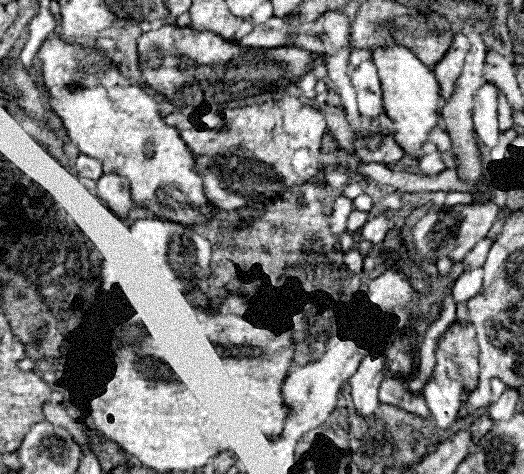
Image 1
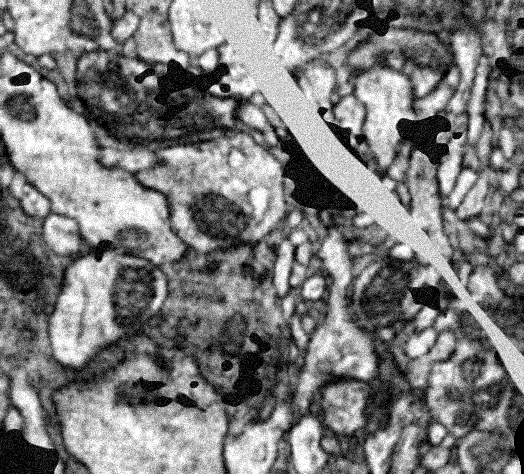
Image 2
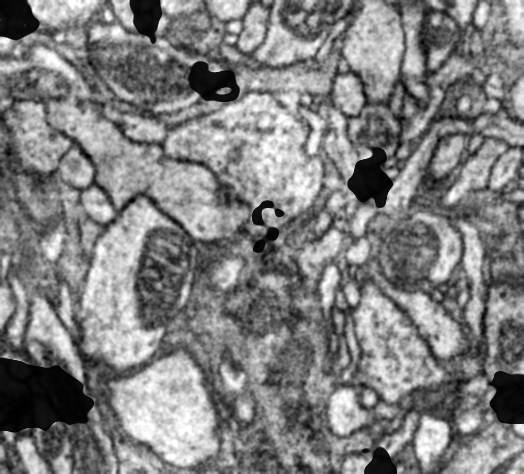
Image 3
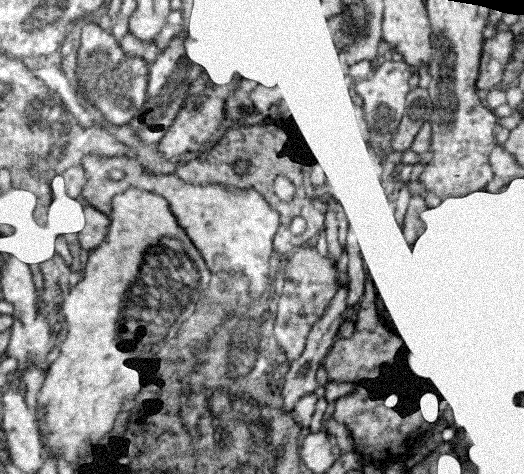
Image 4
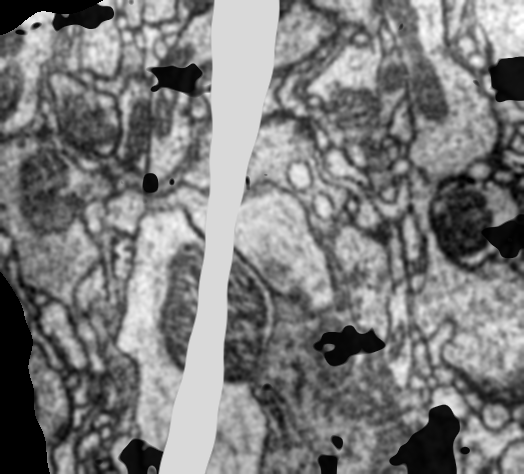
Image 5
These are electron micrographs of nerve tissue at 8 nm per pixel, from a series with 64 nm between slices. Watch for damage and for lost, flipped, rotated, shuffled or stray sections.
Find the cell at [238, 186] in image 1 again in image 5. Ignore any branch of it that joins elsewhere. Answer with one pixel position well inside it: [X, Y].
[272, 146]

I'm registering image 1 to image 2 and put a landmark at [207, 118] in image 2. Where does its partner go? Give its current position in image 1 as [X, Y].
[257, 78]

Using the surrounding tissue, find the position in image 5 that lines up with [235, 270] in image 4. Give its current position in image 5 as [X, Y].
[292, 275]

